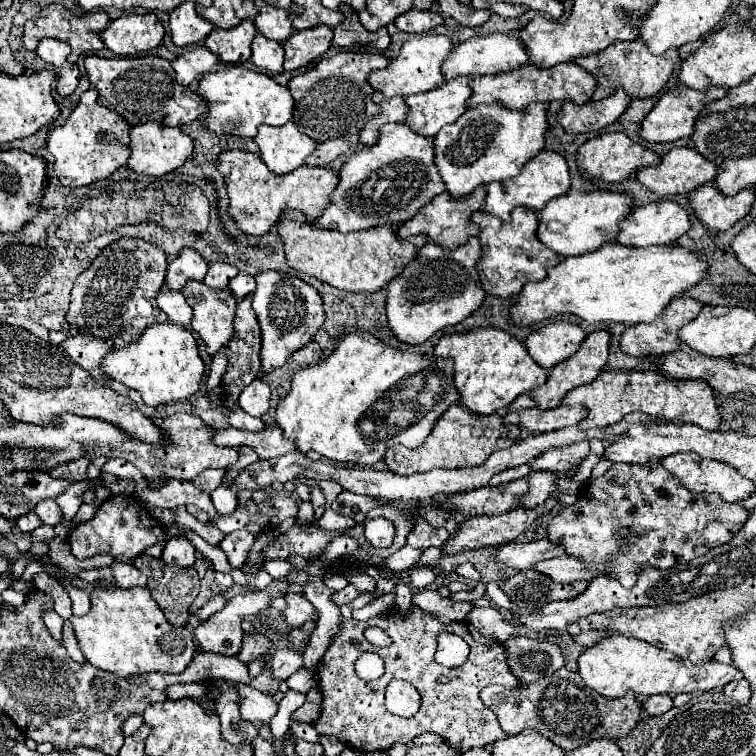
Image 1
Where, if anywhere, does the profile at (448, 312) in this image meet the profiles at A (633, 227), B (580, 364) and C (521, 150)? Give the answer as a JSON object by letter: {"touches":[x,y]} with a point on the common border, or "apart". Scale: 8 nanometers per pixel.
{"A":"apart","B":"apart","C":"apart"}

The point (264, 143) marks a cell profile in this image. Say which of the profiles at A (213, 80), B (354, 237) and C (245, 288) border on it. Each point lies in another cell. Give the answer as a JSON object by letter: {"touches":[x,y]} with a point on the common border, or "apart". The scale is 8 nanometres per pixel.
{"A":{"touches":[271,125]},"B":"apart","C":"apart"}

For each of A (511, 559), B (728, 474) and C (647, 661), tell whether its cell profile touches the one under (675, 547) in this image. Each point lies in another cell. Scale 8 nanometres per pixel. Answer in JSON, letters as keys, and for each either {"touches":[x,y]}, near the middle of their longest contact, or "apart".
{"A":{"touches":[557,542]},"B":{"touches":[687,488]},"C":"apart"}

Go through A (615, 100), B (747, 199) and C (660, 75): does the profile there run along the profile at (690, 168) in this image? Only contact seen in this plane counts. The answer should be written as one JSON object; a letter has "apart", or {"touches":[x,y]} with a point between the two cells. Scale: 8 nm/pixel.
{"A":"apart","B":{"touches":[700,185]},"C":"apart"}

